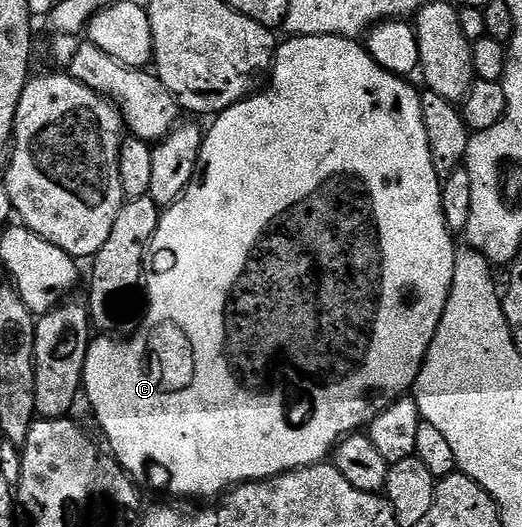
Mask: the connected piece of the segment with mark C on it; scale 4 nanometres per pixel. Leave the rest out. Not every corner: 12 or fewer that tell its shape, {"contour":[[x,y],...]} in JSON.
{"contour":[[277,44],[84,399],[210,501],[418,382],[456,242],[419,88]]}

